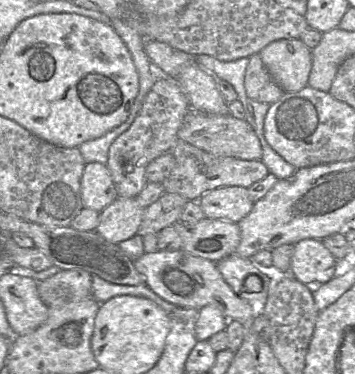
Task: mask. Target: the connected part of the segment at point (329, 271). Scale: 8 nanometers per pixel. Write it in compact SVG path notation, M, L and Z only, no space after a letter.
M301 240L294 245L290 275L304 284L325 284L337 275L337 259L322 240Z

